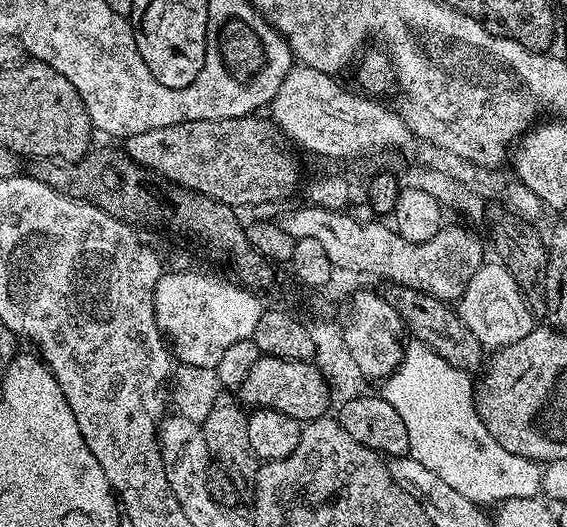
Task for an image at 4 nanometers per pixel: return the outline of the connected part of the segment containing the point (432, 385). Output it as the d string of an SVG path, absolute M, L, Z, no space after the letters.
M411 340L406 343L399 366L383 379L381 387L381 397L393 404L393 408L397 408L397 416L405 420L405 428L409 432L410 457L421 460L425 468L437 472L441 480L449 483L449 488L480 504L498 504L514 498L533 498L540 493L543 485L540 463L507 452L493 438L475 407L475 382L470 373L447 363L425 343Z

